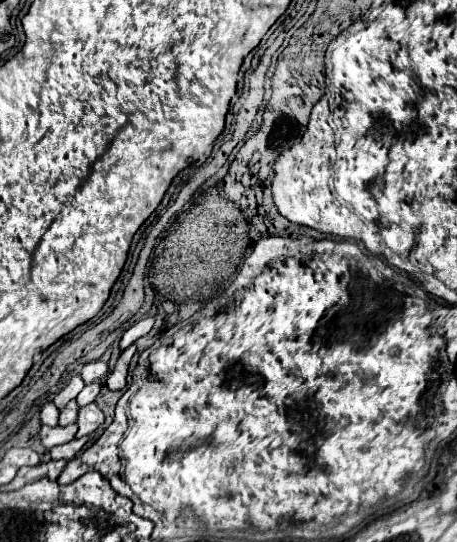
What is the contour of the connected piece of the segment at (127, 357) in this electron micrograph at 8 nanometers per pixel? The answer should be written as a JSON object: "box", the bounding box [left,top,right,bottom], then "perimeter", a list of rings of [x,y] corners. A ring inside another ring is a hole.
{"box":[107,346,135,390],"perimeter":[[[129,346],[117,360],[115,368],[111,370],[111,374],[107,376],[107,386],[109,390],[121,390],[127,384],[127,370],[129,370],[129,362],[135,354],[135,346]]]}

